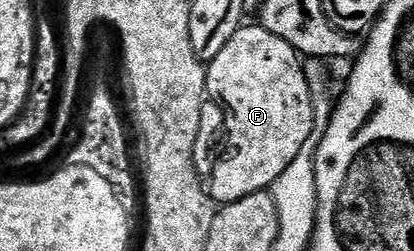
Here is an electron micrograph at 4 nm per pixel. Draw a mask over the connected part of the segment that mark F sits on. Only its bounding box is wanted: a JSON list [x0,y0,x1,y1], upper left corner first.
[205,24,313,204]

